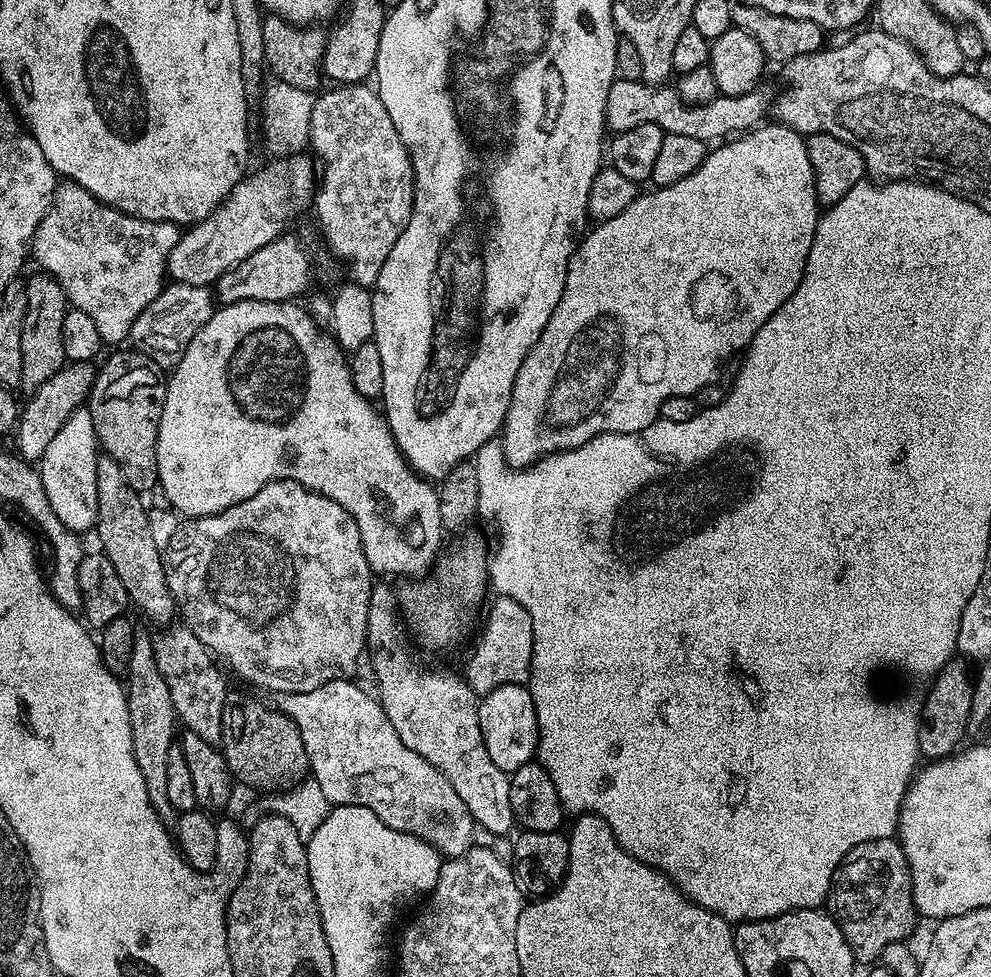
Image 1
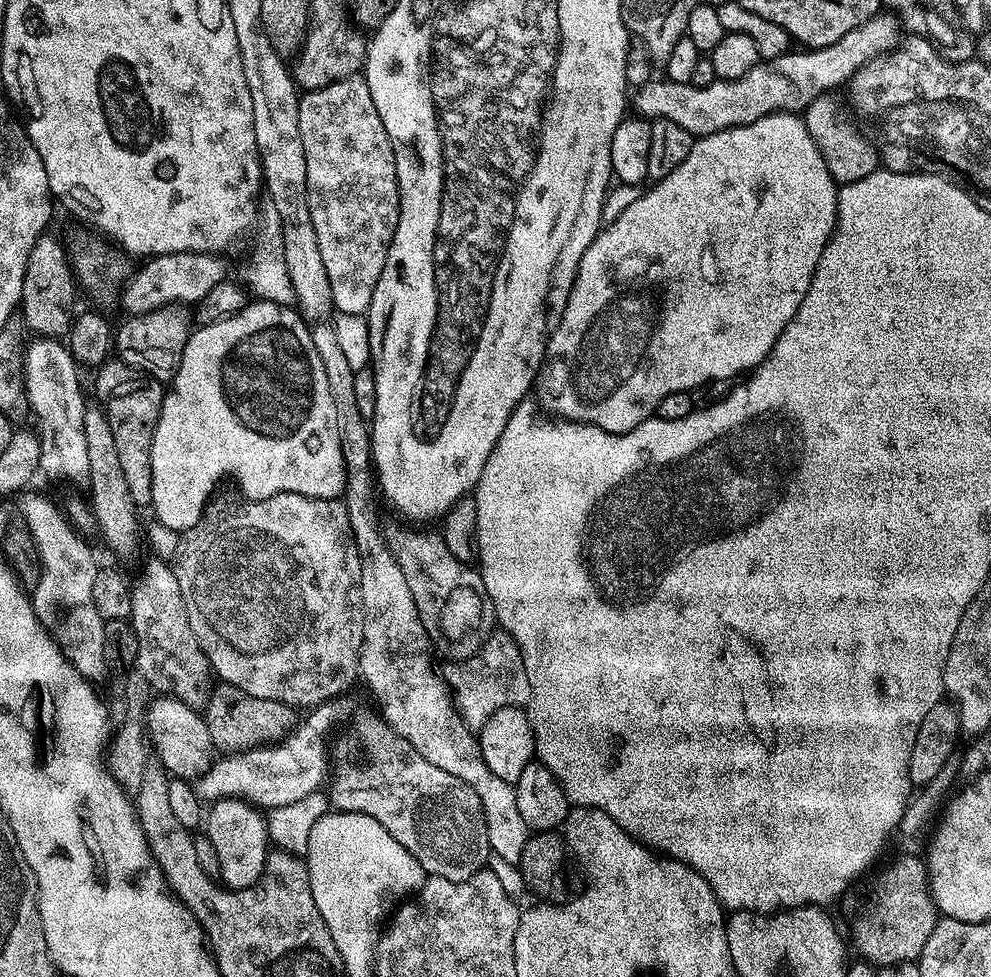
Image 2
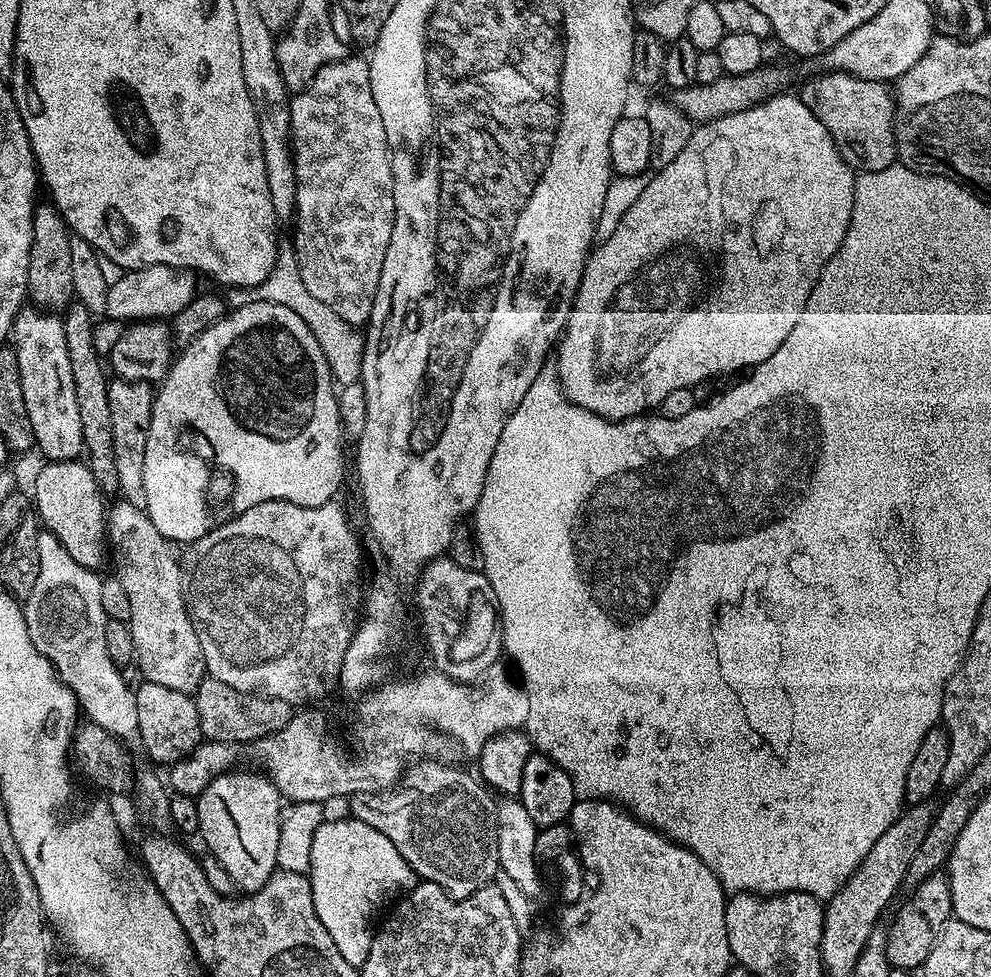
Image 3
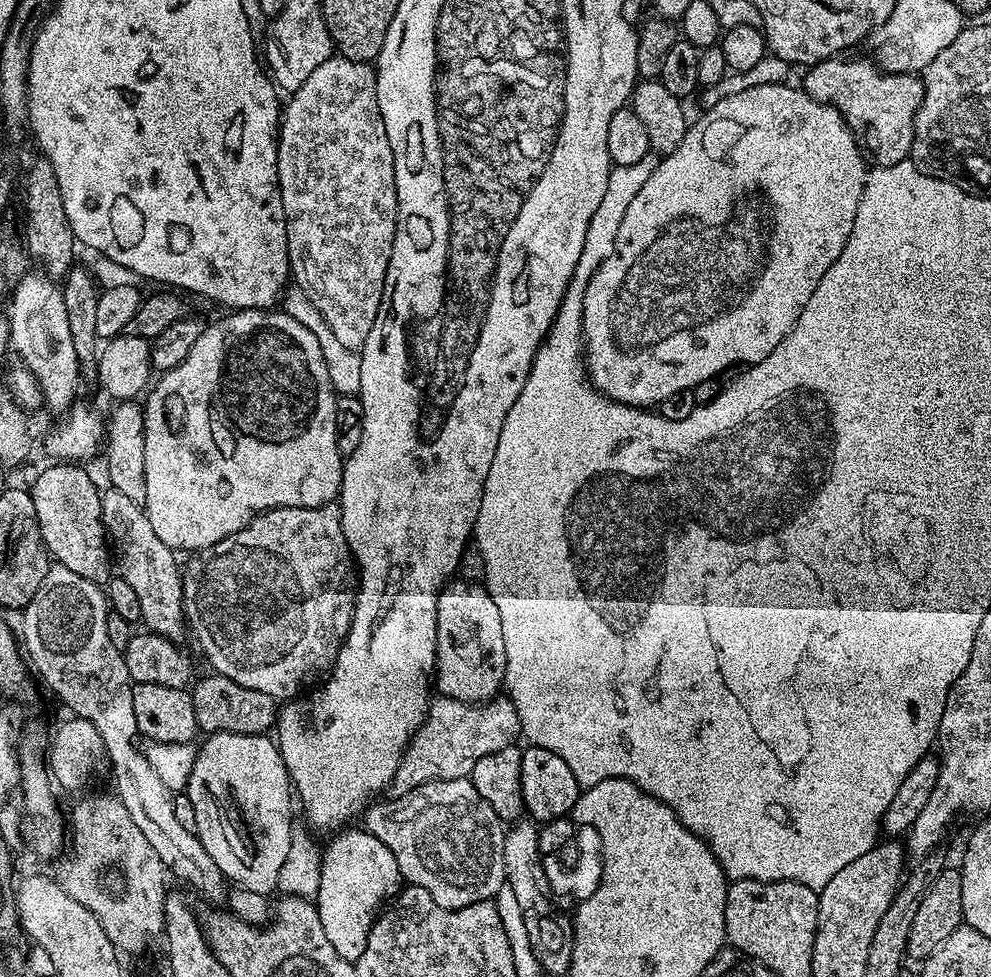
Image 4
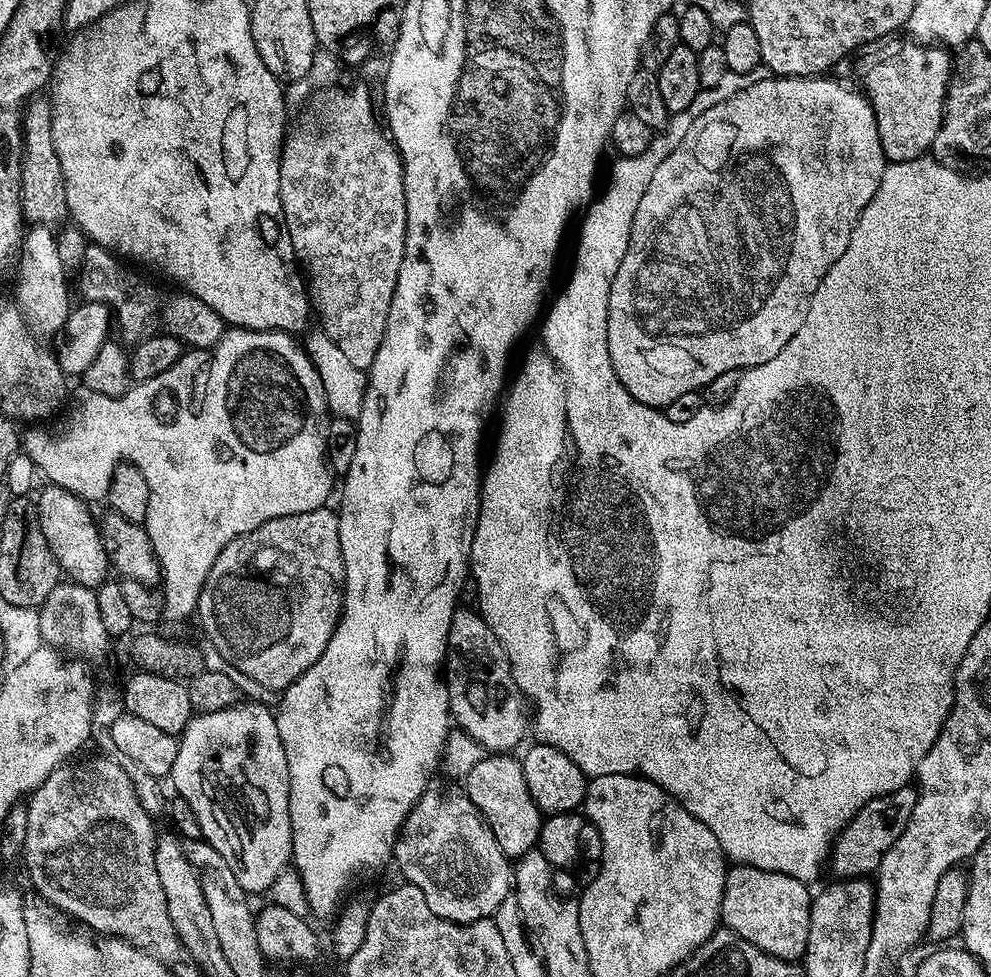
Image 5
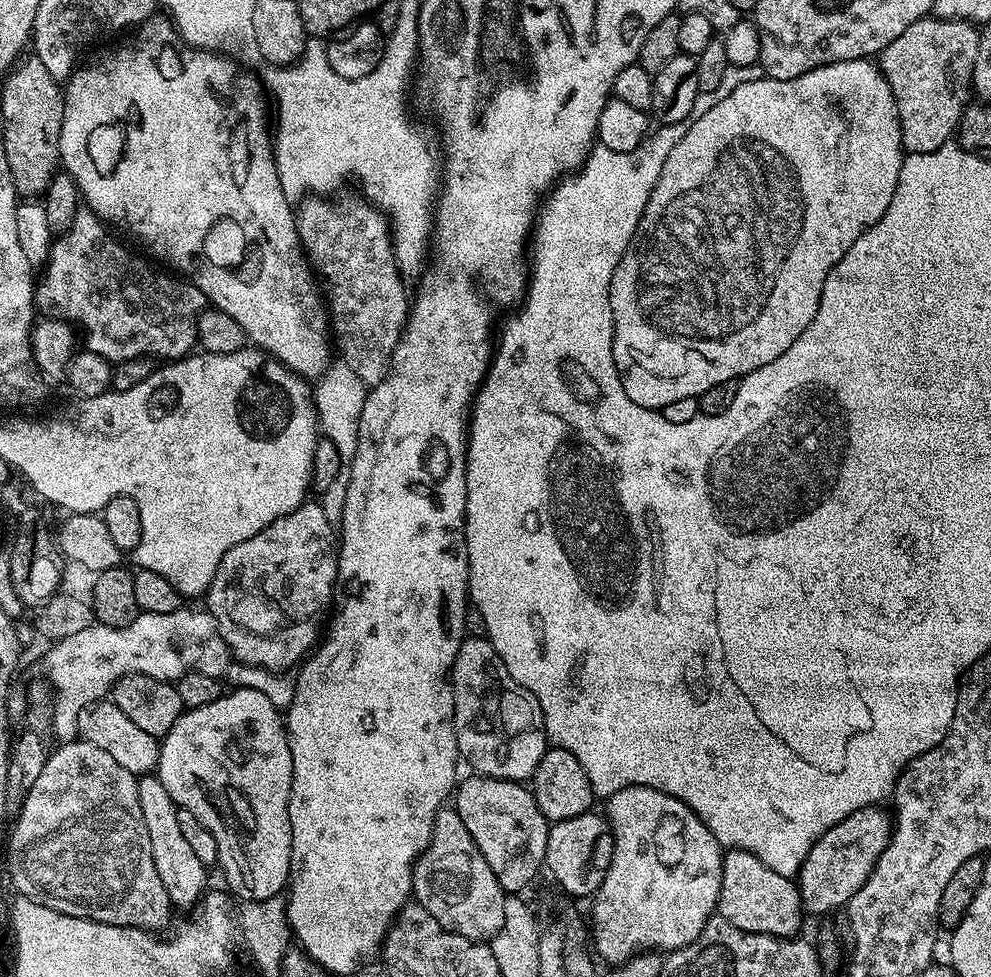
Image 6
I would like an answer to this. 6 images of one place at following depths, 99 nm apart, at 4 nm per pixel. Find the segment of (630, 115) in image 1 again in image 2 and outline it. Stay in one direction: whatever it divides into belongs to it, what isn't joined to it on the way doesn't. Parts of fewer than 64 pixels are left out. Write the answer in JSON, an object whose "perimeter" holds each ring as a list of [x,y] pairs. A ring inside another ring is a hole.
{"perimeter":[[[877,14],[862,22],[860,28],[842,34],[838,42],[815,50],[789,50],[773,60],[760,60],[742,78],[716,80],[713,84],[683,84],[667,78],[653,78],[635,89],[636,108],[641,117],[665,120],[682,126],[699,138],[718,134],[727,128],[746,126],[775,112],[803,113],[810,102],[821,99],[831,88],[845,83],[861,64],[881,55],[896,41],[898,20],[892,14]]]}

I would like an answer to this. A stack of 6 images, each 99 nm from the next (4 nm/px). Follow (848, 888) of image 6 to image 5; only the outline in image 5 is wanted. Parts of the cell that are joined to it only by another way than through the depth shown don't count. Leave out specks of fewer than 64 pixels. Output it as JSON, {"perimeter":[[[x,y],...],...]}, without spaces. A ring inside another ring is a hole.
{"perimeter":[[[905,786],[894,790],[889,796],[871,800],[836,837],[830,853],[833,877],[868,878],[879,869],[882,858],[902,838],[902,830],[910,826],[910,814],[914,814],[918,792],[915,787]]]}

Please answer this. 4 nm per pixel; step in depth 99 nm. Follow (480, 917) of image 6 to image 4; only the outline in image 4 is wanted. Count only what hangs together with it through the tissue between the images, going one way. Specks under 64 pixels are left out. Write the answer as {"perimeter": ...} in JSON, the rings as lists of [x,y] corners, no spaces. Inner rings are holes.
{"perimeter":[[[430,779],[402,797],[387,801],[371,805],[365,811],[364,828],[394,854],[401,877],[409,885],[422,886],[432,900],[444,909],[462,909],[478,901],[489,900],[505,887],[506,828],[490,802],[478,793],[471,779]]]}

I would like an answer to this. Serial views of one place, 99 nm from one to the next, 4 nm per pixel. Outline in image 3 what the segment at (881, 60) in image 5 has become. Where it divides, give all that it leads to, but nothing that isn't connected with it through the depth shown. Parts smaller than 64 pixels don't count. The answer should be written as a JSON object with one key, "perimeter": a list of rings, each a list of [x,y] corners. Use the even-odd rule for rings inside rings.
{"perimeter":[[[821,71],[821,76],[812,76],[798,89],[800,101],[822,122],[834,142],[840,157],[853,173],[886,170],[897,163],[896,102],[887,83],[864,80],[848,72]]]}

